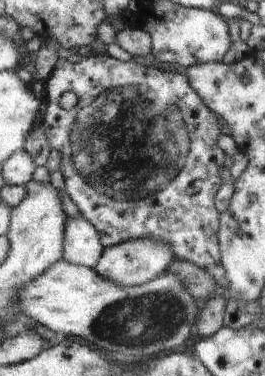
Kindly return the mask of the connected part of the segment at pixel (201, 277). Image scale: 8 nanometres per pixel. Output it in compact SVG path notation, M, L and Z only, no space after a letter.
M178 259L172 260L165 274L174 277L178 277L186 291L190 295L194 296L194 299L206 299L211 297L214 291L216 281L214 277L210 277L210 274L205 269L200 269L198 265L194 265L191 261L178 261Z

